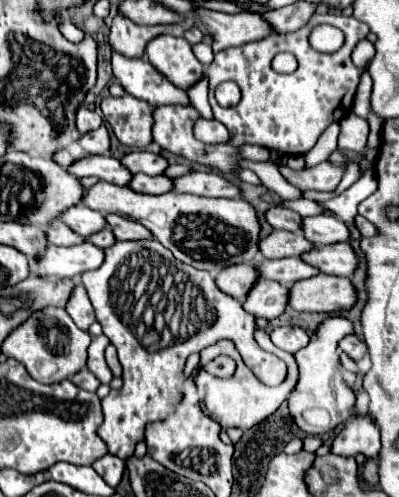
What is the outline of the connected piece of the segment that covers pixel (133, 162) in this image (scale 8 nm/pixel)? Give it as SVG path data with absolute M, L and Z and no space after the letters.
M134 151L122 157L122 163L136 175L136 173L146 173L146 175L162 175L168 167L168 161L162 155L156 155L152 151Z

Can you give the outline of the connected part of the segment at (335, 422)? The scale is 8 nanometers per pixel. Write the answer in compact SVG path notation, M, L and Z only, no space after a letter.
M326 319L320 331L316 333L316 337L294 355L300 367L300 379L294 391L290 393L288 407L296 425L310 435L328 433L330 429L338 427L342 421L350 419L350 415L354 415L356 397L336 369L336 365L340 365L338 341L350 333L354 333L354 325L348 319Z

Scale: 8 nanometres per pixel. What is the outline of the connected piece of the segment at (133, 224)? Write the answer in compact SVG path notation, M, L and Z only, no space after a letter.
M106 215L116 239L120 241L142 241L142 239L152 239L152 233L140 225L134 219L122 219L120 215Z

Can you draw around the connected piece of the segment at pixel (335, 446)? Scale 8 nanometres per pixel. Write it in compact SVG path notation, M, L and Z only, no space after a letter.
M356 413L348 423L346 427L336 435L334 443L332 443L332 453L336 455L358 455L358 453L364 453L366 457L374 457L380 453L380 429L376 425L376 421L366 415L366 413Z

